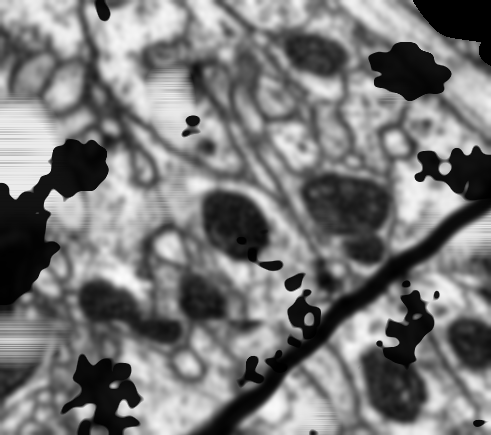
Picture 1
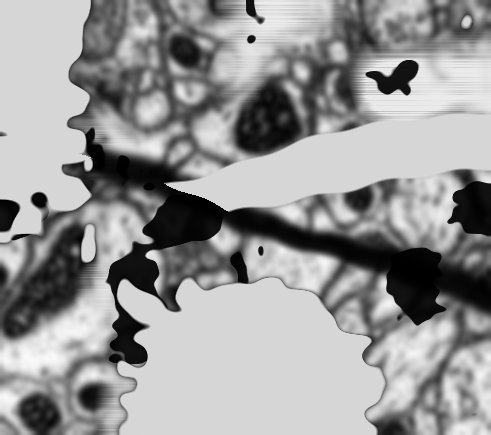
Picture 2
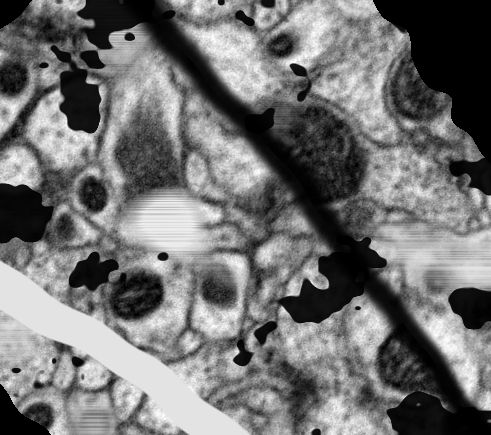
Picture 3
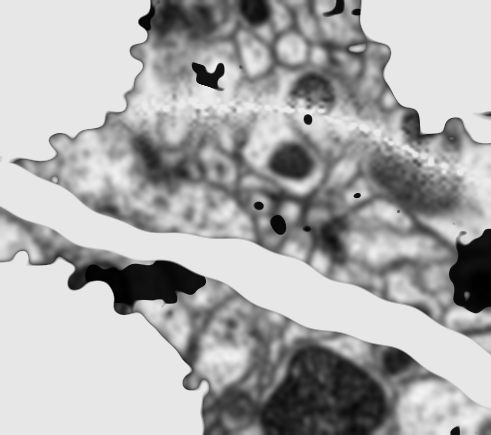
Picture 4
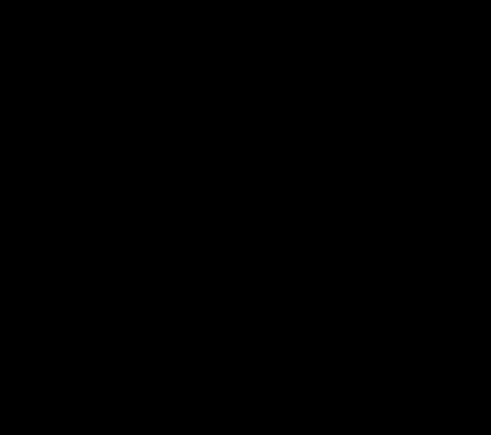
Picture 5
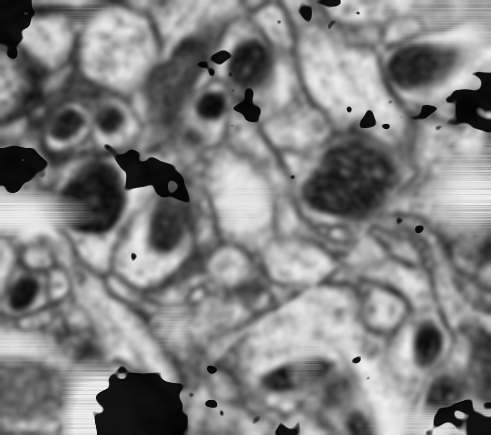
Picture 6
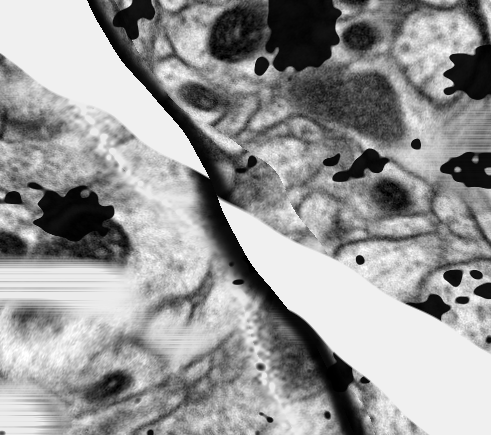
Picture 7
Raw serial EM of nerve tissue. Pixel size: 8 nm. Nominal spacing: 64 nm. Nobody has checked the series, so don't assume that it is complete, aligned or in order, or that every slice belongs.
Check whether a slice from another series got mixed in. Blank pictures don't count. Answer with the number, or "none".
1

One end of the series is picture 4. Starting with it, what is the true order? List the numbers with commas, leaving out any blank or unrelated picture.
4, 3, 7, 2, 6

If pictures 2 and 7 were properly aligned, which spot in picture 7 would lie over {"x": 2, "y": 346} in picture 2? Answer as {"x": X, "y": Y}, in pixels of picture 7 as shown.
{"x": 14, "y": 323}

